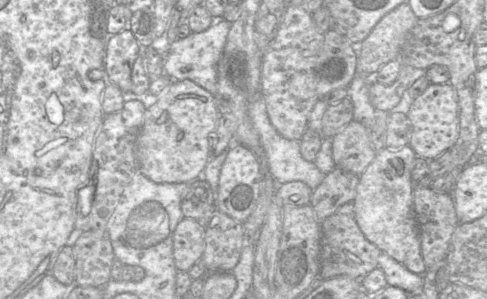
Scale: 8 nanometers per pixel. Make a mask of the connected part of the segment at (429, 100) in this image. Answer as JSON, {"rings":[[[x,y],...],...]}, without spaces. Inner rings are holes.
{"rings":[[[450,83],[430,84],[413,101],[407,116],[412,124],[409,146],[417,157],[433,160],[456,143],[459,133],[458,97]]]}

